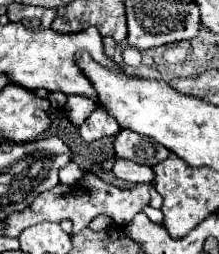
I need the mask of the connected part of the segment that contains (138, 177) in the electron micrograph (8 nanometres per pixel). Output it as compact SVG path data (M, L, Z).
M118 159L116 165L112 167L112 171L114 171L116 177L120 177L128 183L150 183L150 181L154 181L152 167L130 163L130 161L124 161L124 159Z

